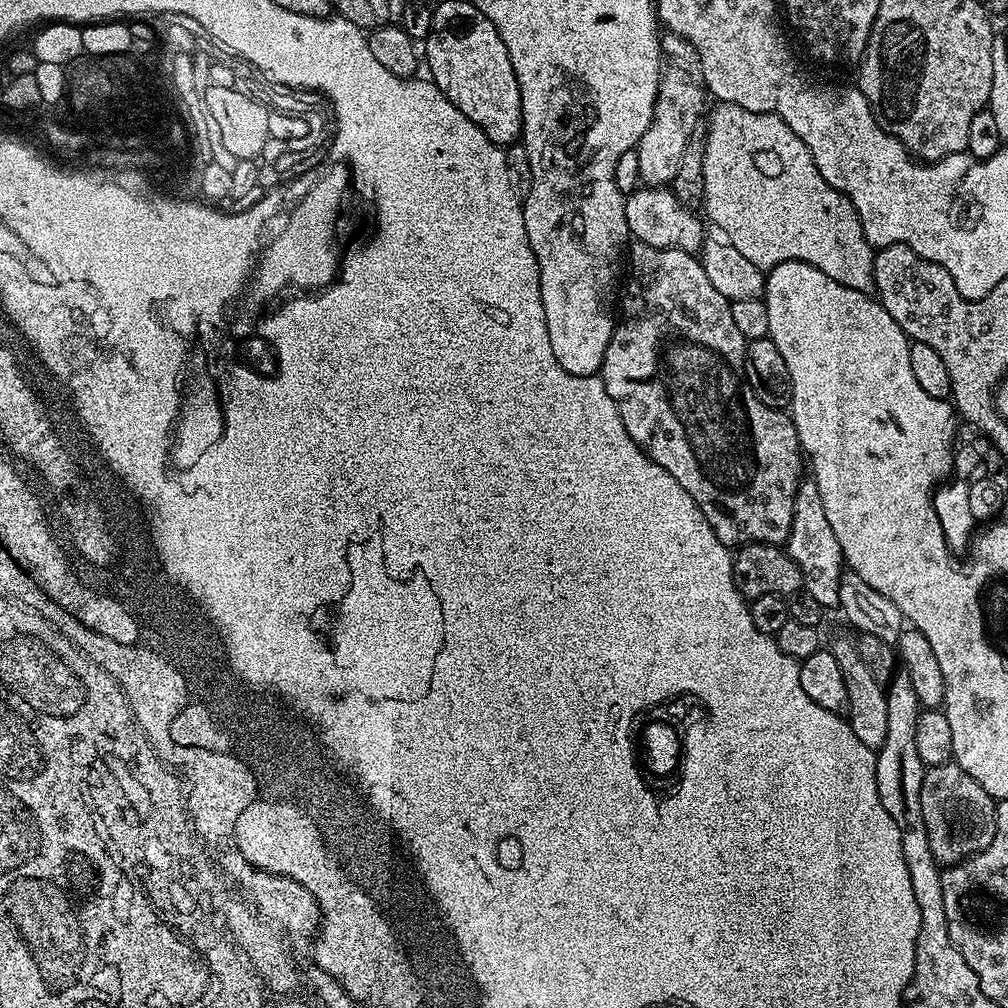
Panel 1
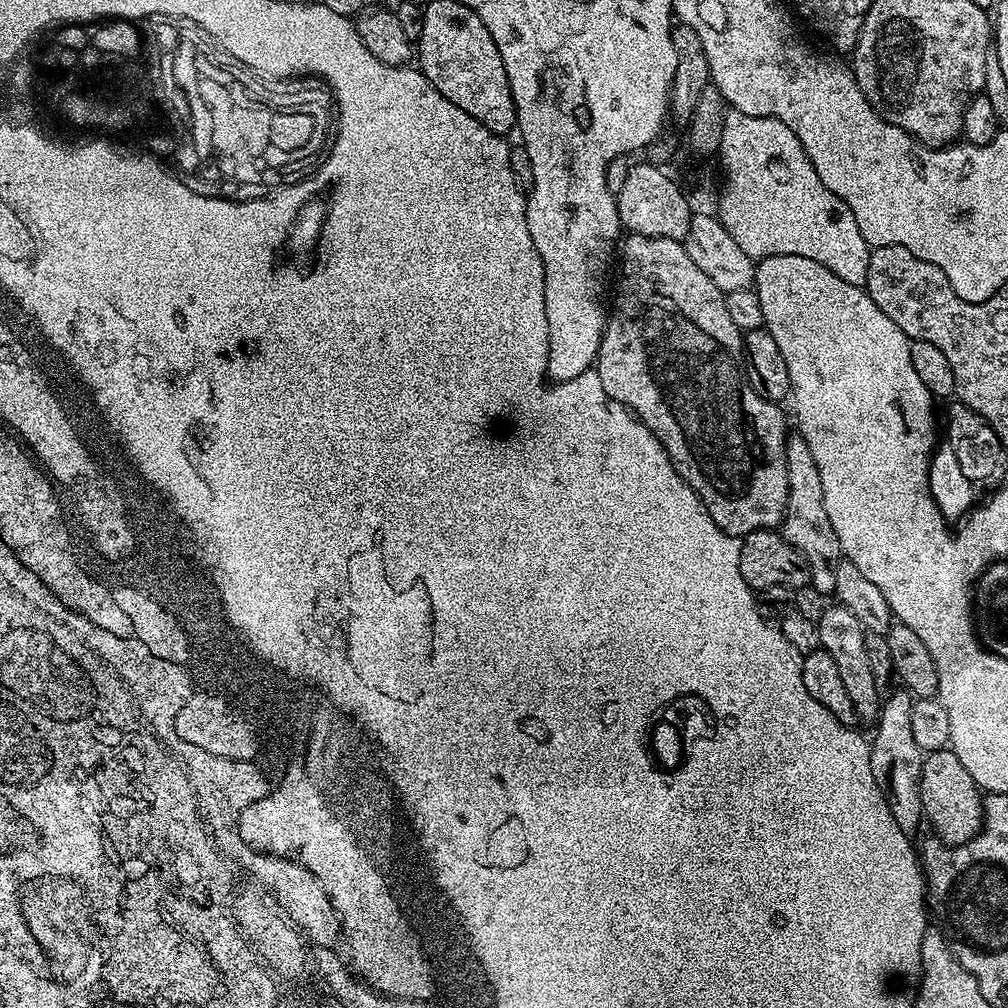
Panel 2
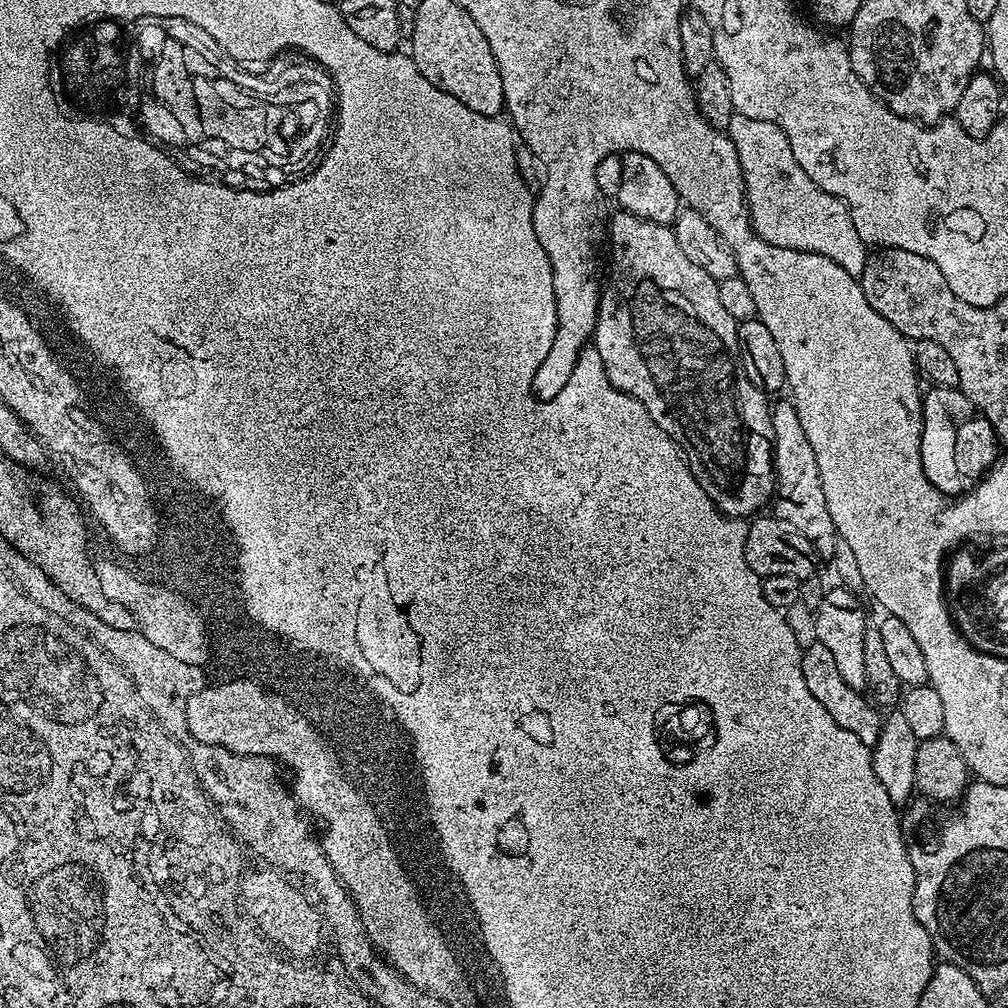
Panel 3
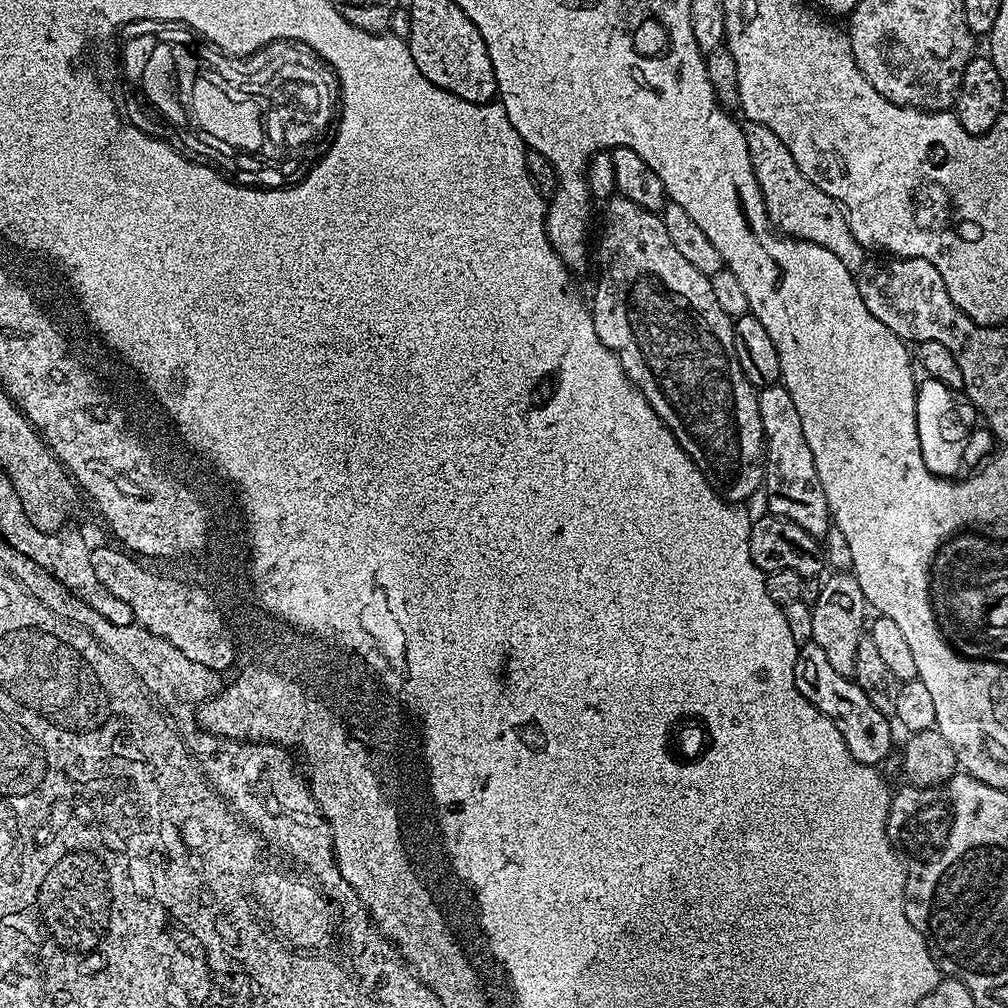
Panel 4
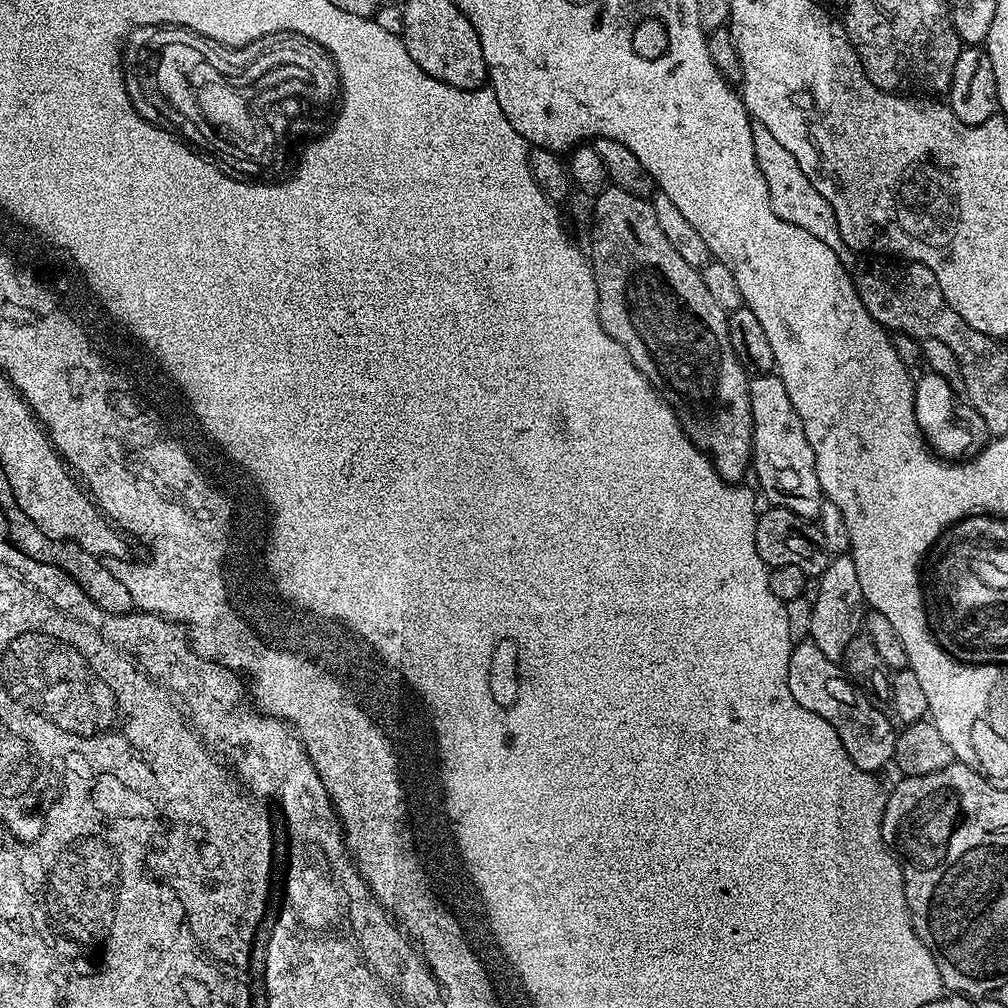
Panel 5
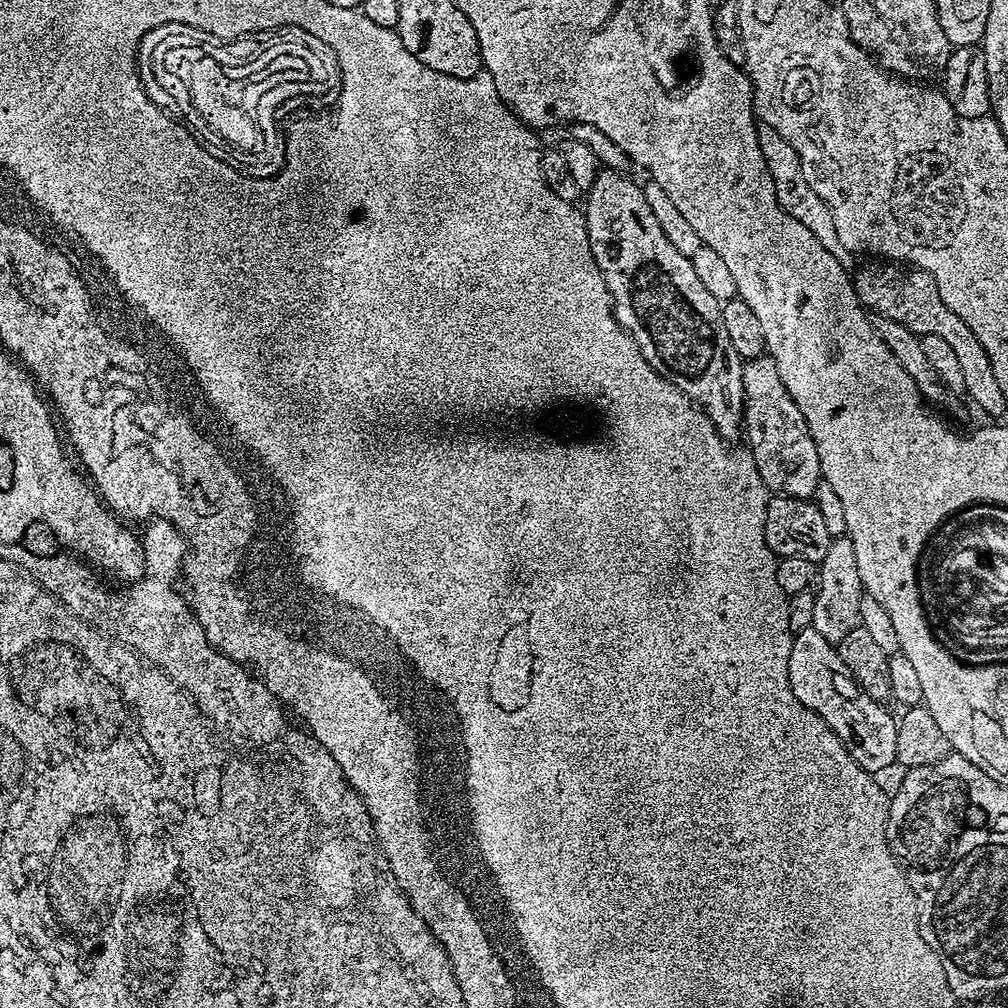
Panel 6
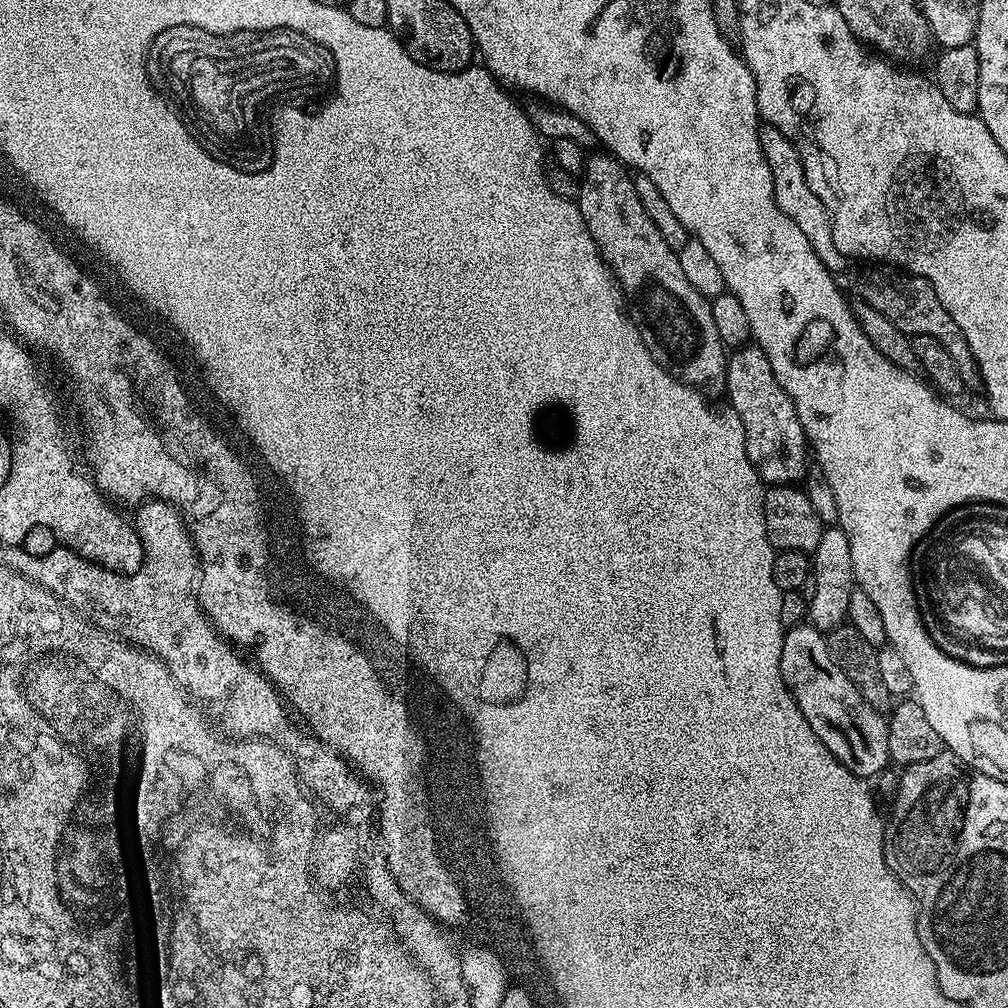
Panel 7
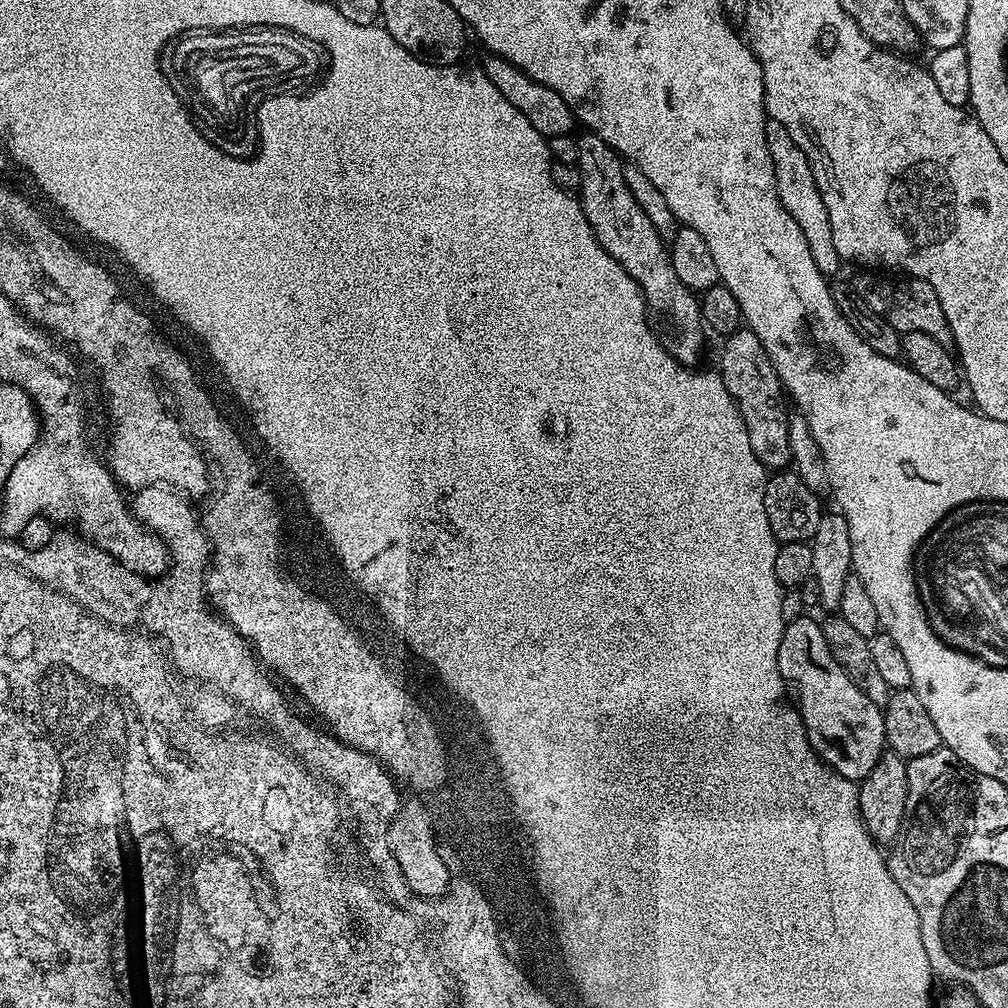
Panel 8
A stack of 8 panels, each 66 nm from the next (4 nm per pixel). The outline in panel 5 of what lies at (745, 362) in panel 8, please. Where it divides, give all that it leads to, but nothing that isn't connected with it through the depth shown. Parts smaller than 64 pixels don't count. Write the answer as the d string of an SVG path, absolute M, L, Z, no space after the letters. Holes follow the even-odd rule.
M756 374L749 379L748 382L748 397L750 398L750 414L752 415L752 459L750 461L750 468L751 471L754 473L756 471L756 480L758 483L760 483L760 488L759 491L762 493L764 491L764 496L766 499L768 499L767 503L769 505L775 506L777 508L785 508L786 510L790 510L794 514L798 514L799 516L802 517L804 520L810 520L810 521L815 521L817 517L819 517L820 514L820 508L824 504L824 501L826 499L823 490L820 488L820 483L818 482L818 470L816 469L816 459L814 458L814 450L810 446L810 442L806 442L806 430L802 430L802 418L798 418L798 410L794 410L794 402L790 402L790 394L786 394L786 386L783 384L782 381L780 381L780 377L775 375L775 374Z

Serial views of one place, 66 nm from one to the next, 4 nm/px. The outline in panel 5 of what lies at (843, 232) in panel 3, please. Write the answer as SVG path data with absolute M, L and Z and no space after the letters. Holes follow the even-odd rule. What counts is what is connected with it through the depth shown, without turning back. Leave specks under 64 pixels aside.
M753 123L752 137L754 138L754 154L758 162L758 170L762 170L762 178L766 178L770 206L774 210L774 214L778 218L782 218L782 222L790 222L790 226L802 226L802 230L814 234L814 238L818 238L818 242L826 242L826 246L830 246L830 250L834 250L834 254L838 254L838 258L845 266L851 265L854 253L846 246L846 242L842 242L842 234L838 230L838 218L834 214L830 202L826 202L826 198L822 198L822 194L818 194L818 190L814 190L814 186L810 186L810 178L806 178L806 174L802 174L802 166L798 166L794 154L790 154L790 150L784 149L774 139L774 134L770 134L770 130L766 130L766 126Z

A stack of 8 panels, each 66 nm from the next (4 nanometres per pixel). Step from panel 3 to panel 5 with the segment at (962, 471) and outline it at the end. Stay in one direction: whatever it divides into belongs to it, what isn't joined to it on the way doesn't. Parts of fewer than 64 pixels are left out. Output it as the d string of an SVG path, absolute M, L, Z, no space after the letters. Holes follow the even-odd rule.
M923 371L922 375L915 377L914 387L916 390L916 421L921 434L928 441L928 447L937 456L949 462L956 462L967 457L977 446L985 443L986 433L982 418L972 409L971 404L961 399L957 392L950 390L950 382L946 382L942 374Z

